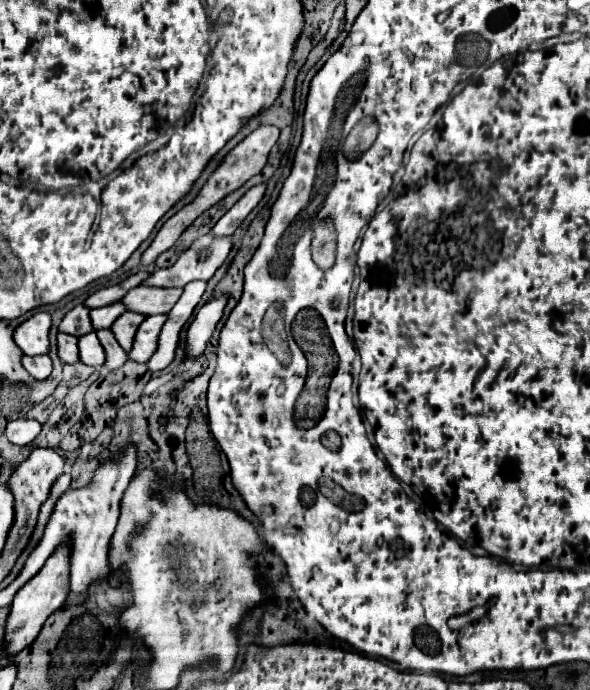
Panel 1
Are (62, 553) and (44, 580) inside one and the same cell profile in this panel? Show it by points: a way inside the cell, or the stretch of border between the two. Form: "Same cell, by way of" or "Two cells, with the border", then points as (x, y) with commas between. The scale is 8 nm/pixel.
Same cell, by way of (57, 568)

